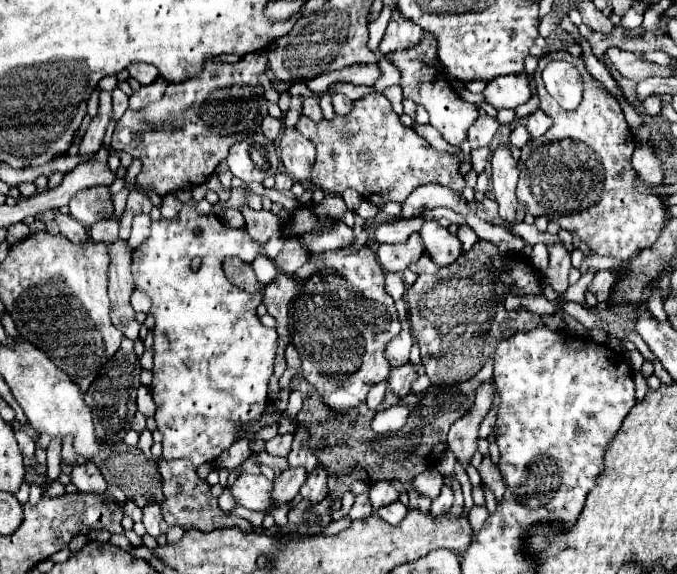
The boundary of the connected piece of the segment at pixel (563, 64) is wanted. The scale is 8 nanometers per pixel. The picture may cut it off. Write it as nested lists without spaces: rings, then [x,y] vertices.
[[[551,61],[543,71],[543,81],[551,97],[565,109],[575,109],[581,103],[583,81],[575,65],[567,61]]]

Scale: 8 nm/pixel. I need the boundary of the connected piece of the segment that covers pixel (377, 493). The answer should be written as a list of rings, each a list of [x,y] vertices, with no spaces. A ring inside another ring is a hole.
[[[377,481],[373,487],[371,487],[371,505],[373,509],[377,511],[379,507],[383,505],[391,505],[393,501],[399,499],[399,491],[393,487],[393,481]]]

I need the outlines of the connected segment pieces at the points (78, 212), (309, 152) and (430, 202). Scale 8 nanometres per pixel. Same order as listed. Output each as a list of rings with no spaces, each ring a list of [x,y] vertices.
[[[89,187],[79,191],[71,203],[69,203],[69,213],[83,223],[85,227],[95,225],[97,221],[113,217],[113,201],[109,187]]]
[[[285,129],[281,133],[279,147],[285,173],[291,175],[295,181],[307,181],[315,161],[315,145],[295,129]]]
[[[421,185],[403,203],[403,215],[405,217],[417,217],[425,209],[435,209],[435,207],[447,207],[459,215],[469,213],[467,201],[461,193],[445,189],[443,185]]]

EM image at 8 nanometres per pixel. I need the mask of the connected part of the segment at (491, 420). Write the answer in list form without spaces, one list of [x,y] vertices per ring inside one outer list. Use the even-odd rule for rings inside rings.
[[[490,409],[489,413],[486,415],[485,419],[482,421],[478,434],[481,434],[481,438],[487,438],[489,434],[492,433],[495,427],[495,422],[497,420],[497,411]]]

